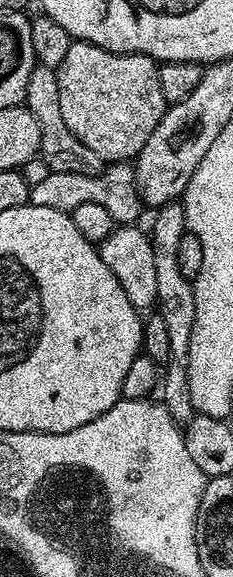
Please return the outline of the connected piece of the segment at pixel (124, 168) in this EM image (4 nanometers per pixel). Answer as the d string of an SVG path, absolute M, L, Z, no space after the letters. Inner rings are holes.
M110 163L103 168L101 173L96 175L76 174L72 171L60 171L59 173L50 173L42 182L30 186L29 204L36 207L52 207L61 213L71 213L76 207L83 203L100 203L100 207L108 210L108 215L112 215L115 226L134 225L137 217L144 212L144 204L138 193L137 179L135 177L135 166L130 163Z

